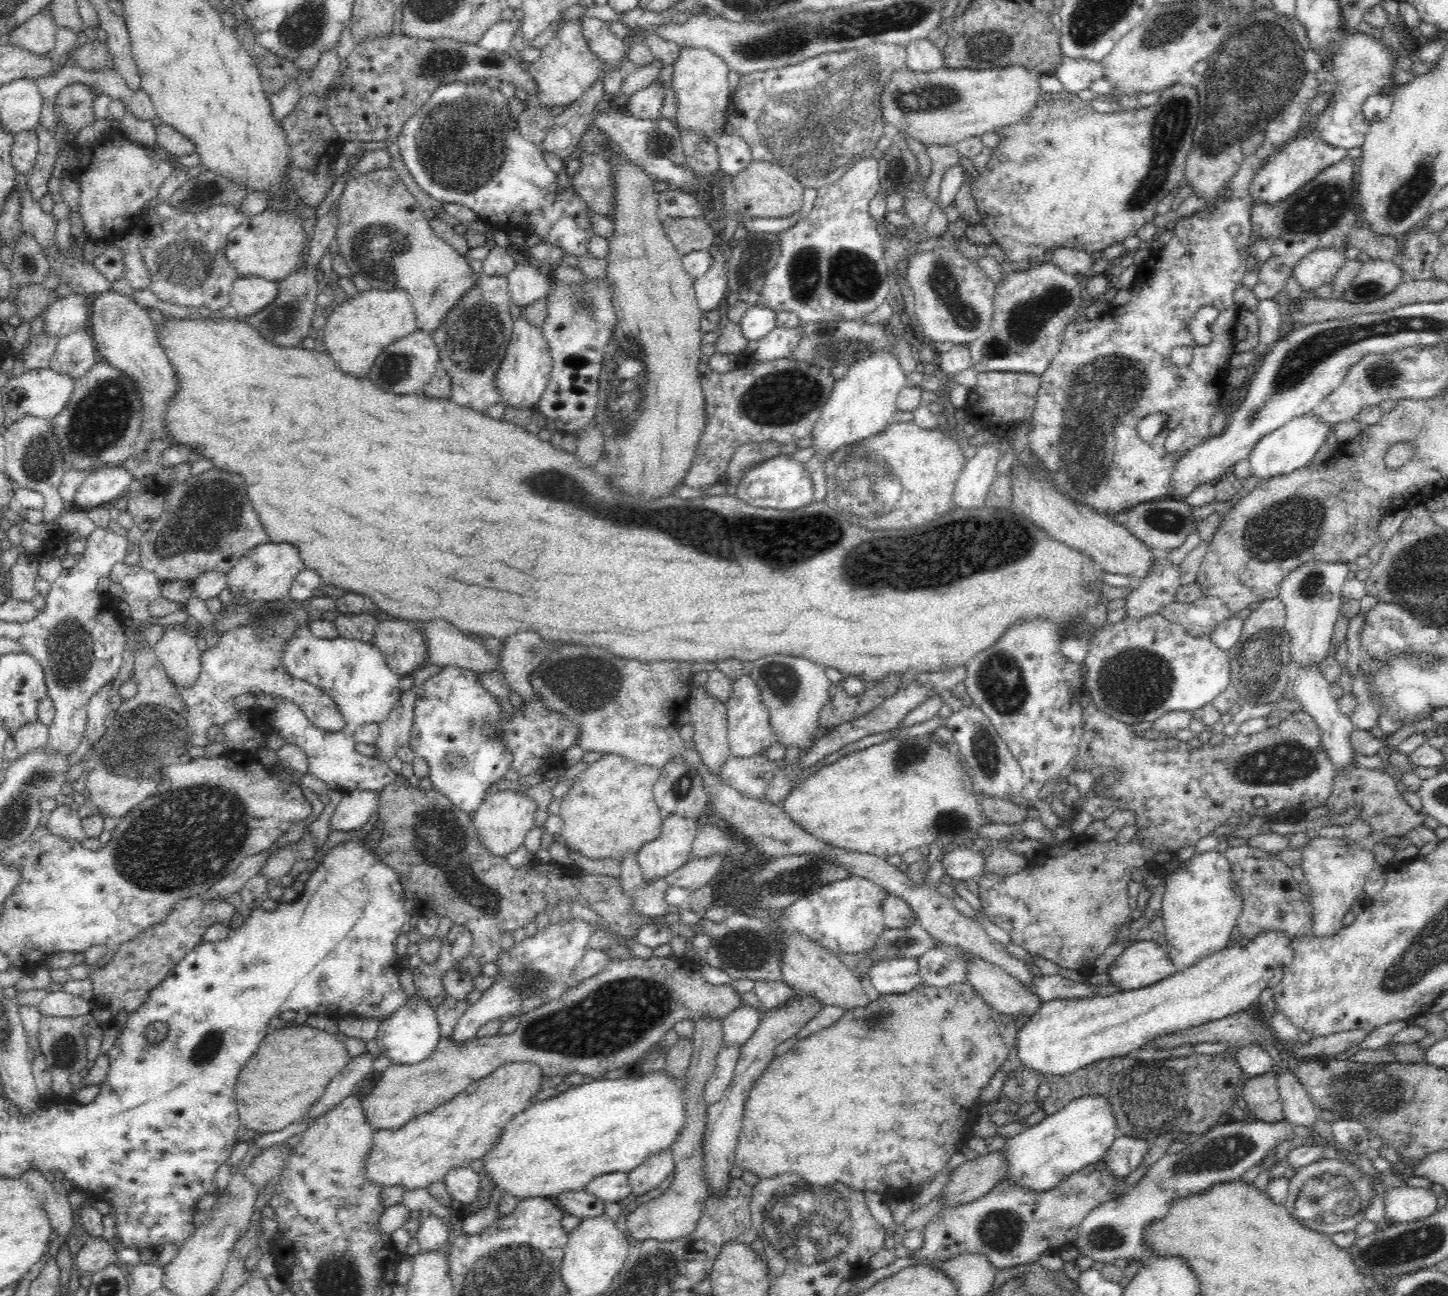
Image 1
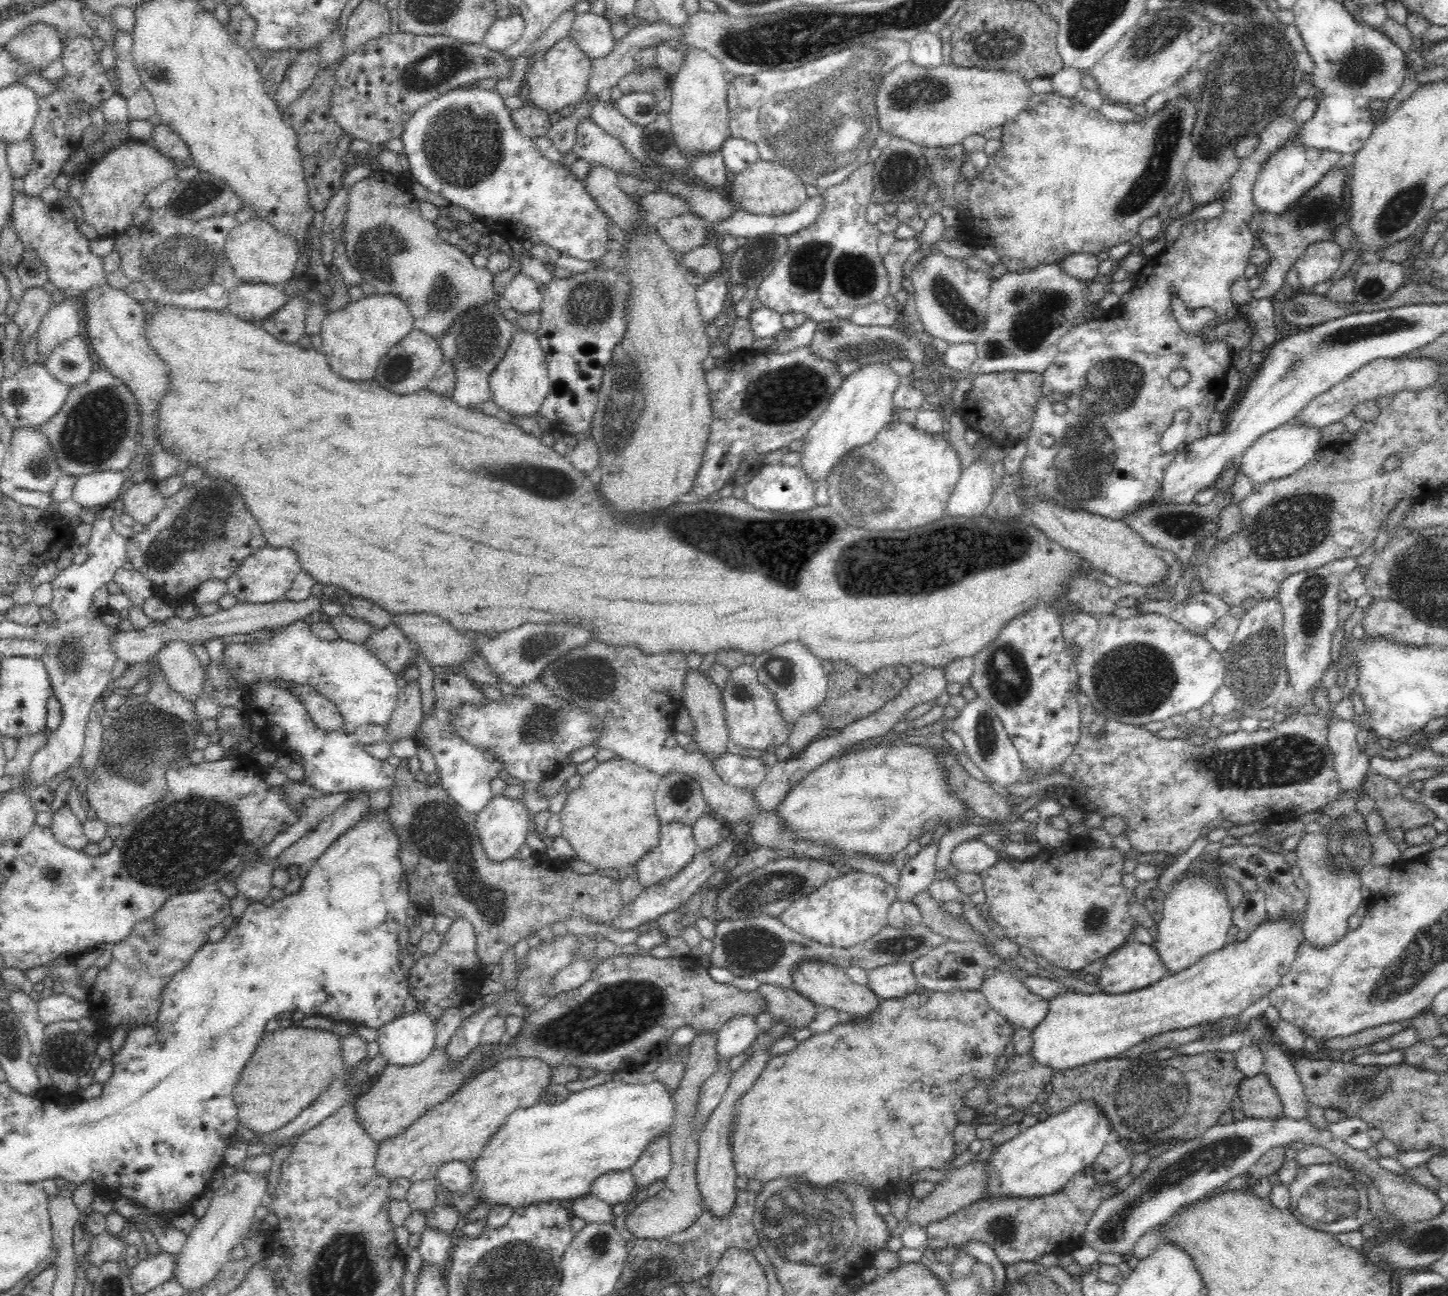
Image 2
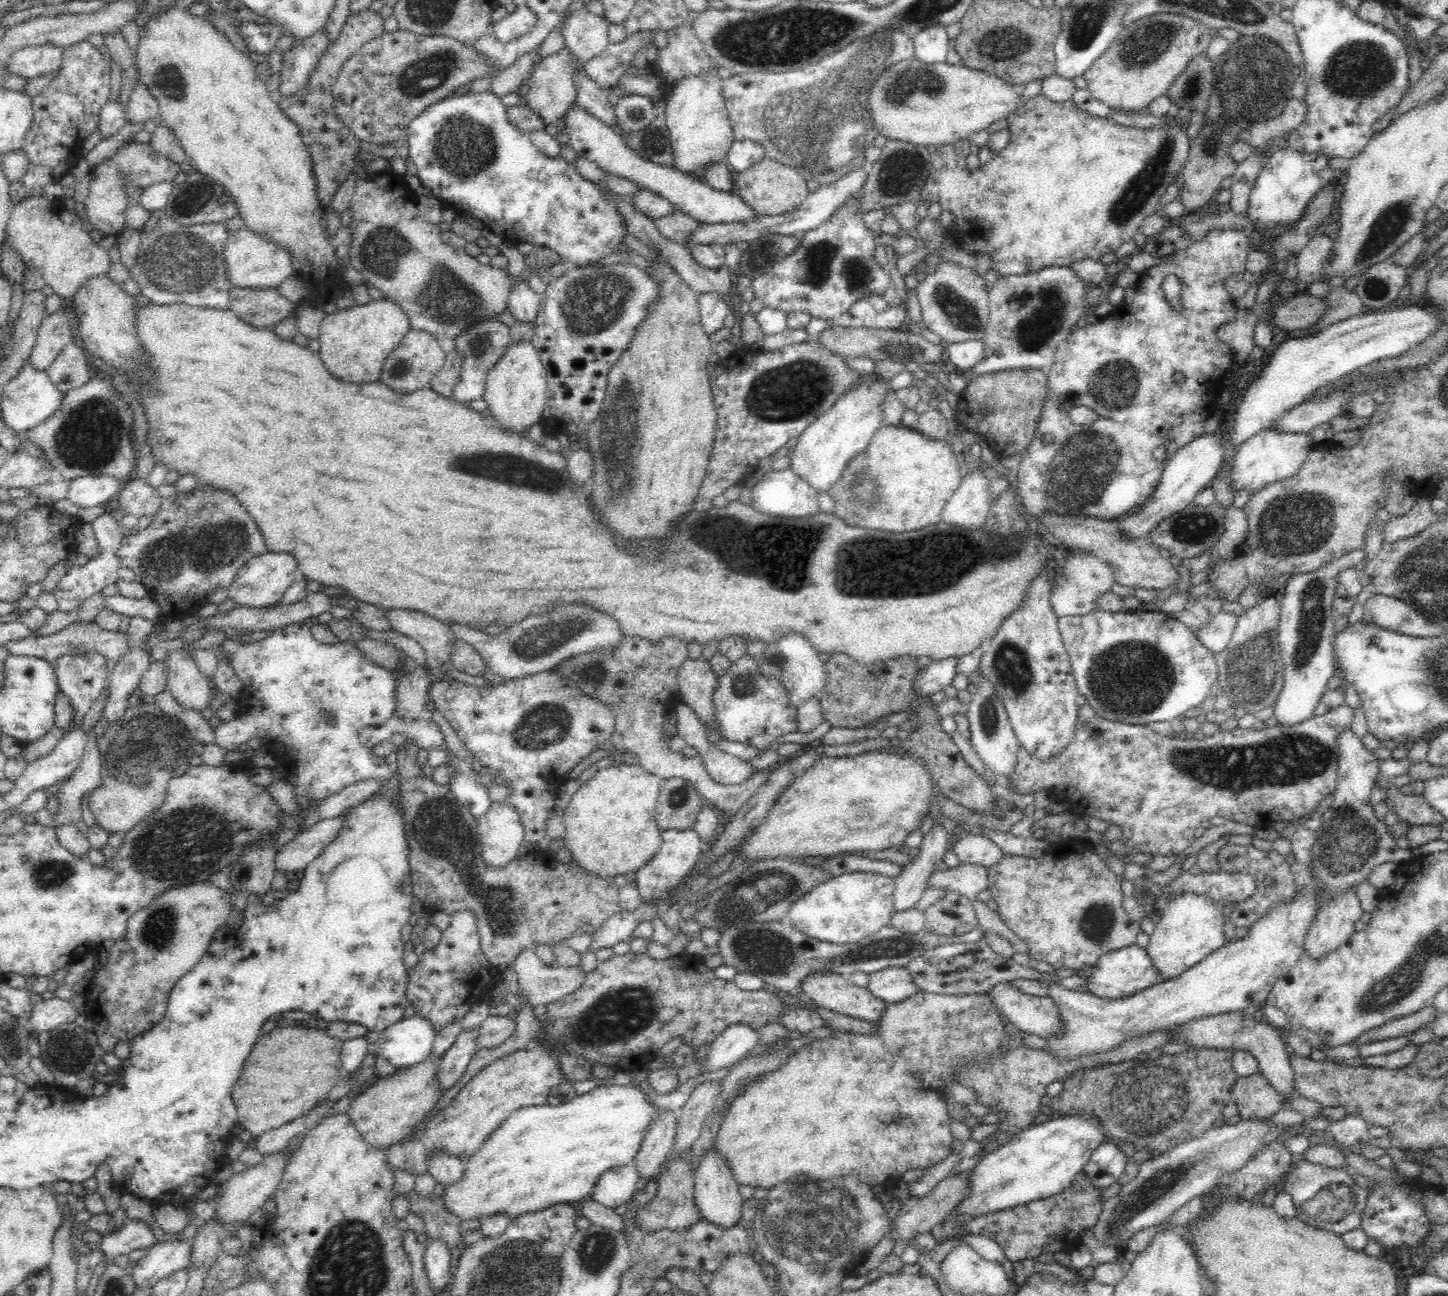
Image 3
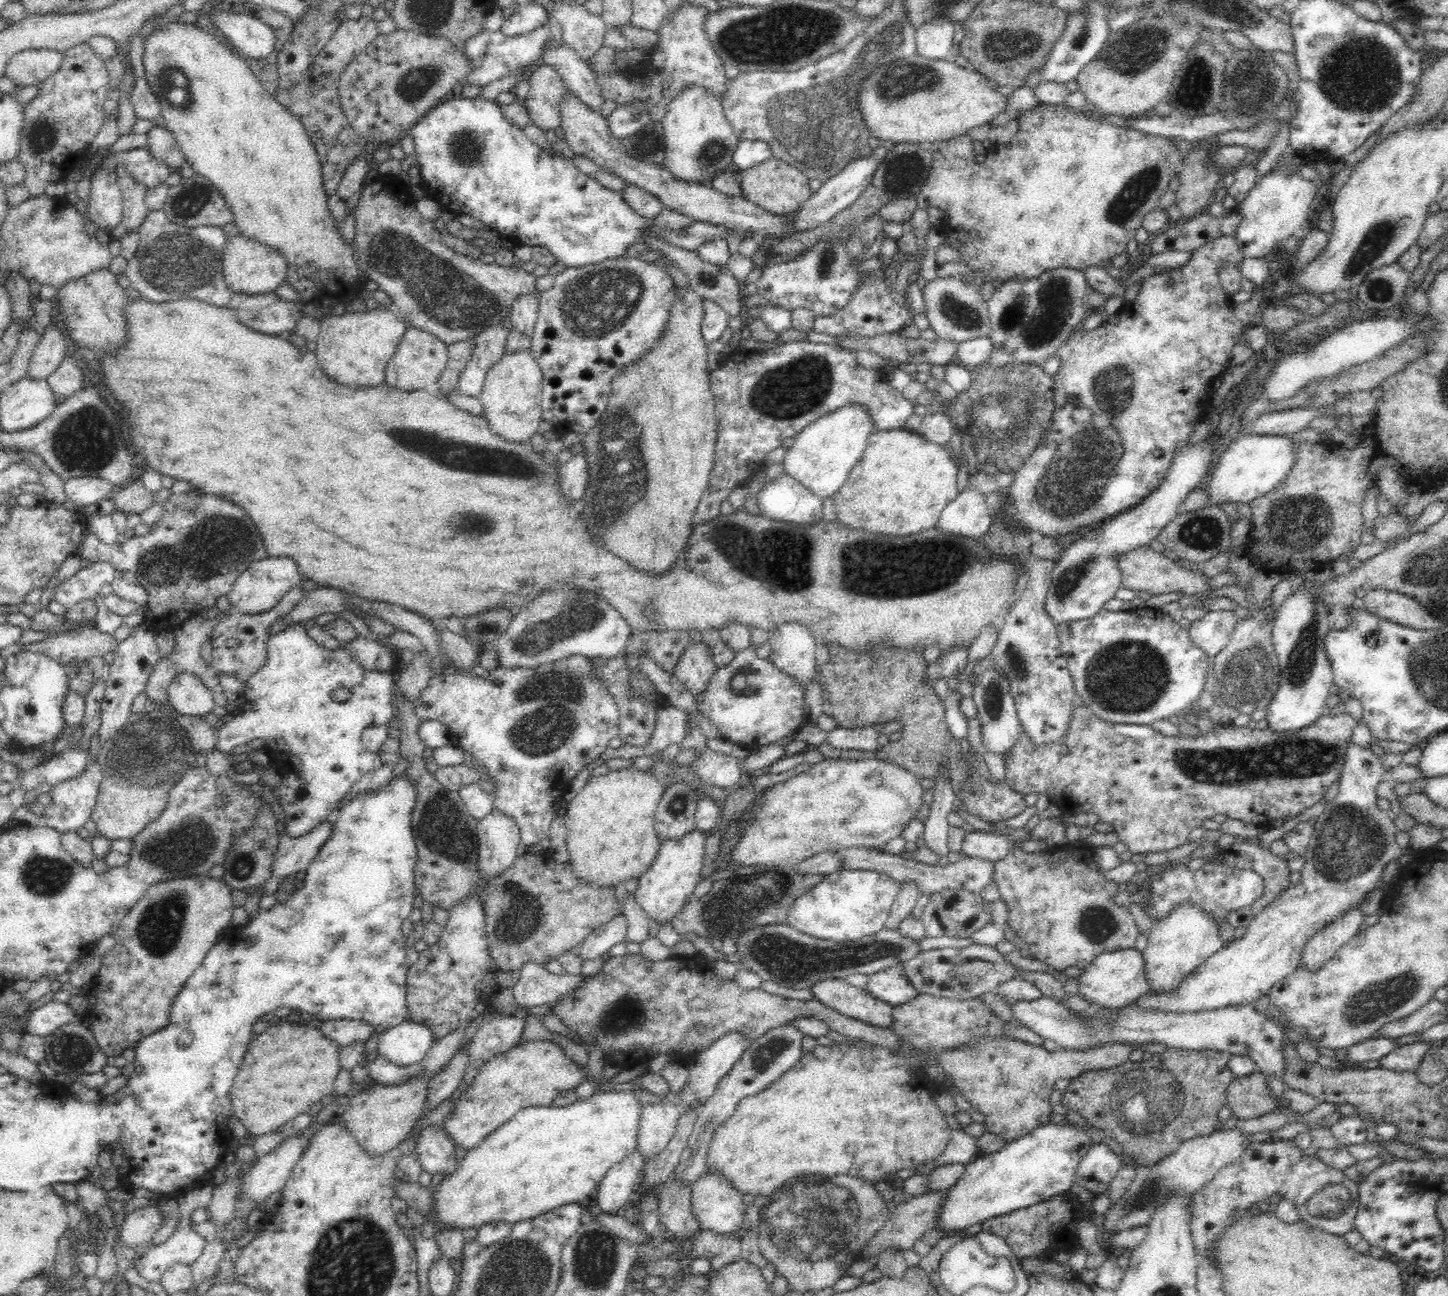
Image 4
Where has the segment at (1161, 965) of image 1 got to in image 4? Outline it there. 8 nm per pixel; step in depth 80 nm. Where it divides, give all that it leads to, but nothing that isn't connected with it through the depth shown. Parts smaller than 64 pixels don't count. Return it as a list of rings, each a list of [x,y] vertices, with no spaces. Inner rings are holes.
[[[1135,946],[1114,952],[1100,953],[1083,970],[1082,975],[1078,977],[1080,984],[1074,989],[1092,1004],[1099,1004],[1104,1008],[1128,1006],[1138,996],[1150,991],[1149,980],[1145,973],[1145,960],[1142,951],[1138,951]]]

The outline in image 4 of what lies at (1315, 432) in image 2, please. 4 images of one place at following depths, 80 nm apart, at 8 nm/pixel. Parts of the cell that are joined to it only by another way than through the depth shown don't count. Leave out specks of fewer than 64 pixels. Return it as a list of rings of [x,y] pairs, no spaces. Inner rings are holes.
[[[1248,434],[1237,438],[1215,460],[1206,480],[1211,504],[1218,506],[1220,502],[1248,503],[1278,486],[1278,482],[1282,482],[1294,466],[1298,443],[1298,440],[1286,435],[1274,434]]]

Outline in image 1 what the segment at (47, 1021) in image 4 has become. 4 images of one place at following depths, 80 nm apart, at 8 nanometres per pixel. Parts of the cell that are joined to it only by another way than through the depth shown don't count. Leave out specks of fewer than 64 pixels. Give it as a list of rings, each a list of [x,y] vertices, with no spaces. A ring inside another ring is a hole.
[[[64,988],[49,992],[38,1007],[41,1014],[64,1016],[66,1018],[90,1013],[89,1001],[86,1001],[80,995],[66,991]]]

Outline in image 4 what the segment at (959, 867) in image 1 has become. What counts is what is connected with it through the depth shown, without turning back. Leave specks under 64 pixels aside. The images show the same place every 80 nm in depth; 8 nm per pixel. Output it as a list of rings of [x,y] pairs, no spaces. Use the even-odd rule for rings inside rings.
[[[973,831],[964,836],[960,854],[962,857],[968,856],[995,863],[1005,858],[1011,849],[1013,846],[1008,839],[1008,833]]]

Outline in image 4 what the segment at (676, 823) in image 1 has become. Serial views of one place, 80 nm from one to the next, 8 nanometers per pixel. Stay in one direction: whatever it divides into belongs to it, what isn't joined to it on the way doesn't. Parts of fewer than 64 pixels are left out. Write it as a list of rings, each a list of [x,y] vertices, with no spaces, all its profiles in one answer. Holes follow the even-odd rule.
[[[697,829],[676,840],[664,838],[650,868],[637,877],[638,884],[633,894],[634,898],[654,921],[662,924],[671,923],[683,907],[686,896],[692,896],[692,891],[701,880],[700,870],[703,866],[705,838],[706,834]]]

